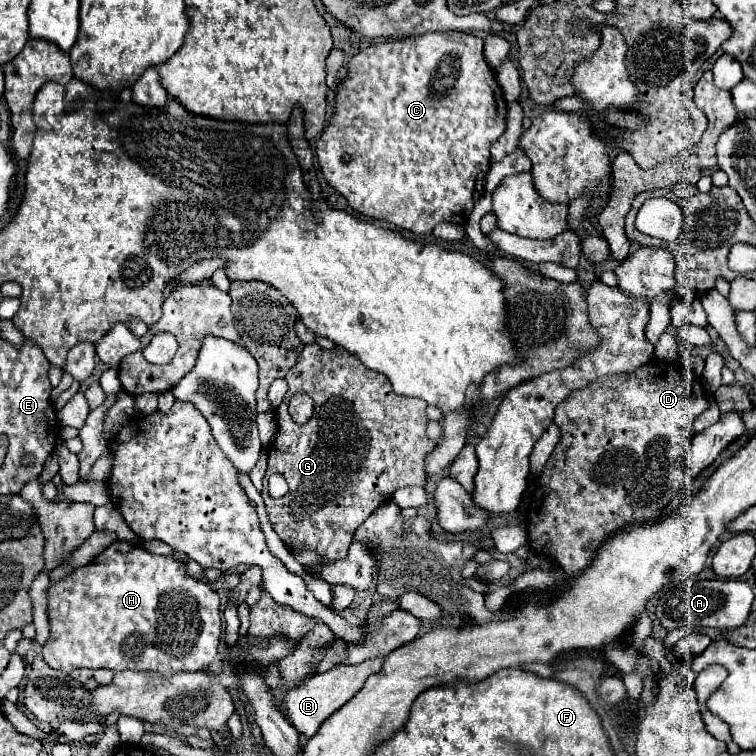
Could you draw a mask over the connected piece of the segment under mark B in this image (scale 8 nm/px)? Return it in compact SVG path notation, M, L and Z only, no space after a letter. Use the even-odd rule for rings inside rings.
M379 654L375 658L369 658L361 664L351 664L351 666L335 666L323 674L313 674L305 684L297 686L297 688L291 688L287 694L285 694L285 714L289 718L289 722L301 732L305 734L307 738L311 738L319 726L331 716L335 714L345 702L349 702L365 684L365 680L371 676L371 674L377 674L381 668L383 668L383 662L385 662L385 656Z

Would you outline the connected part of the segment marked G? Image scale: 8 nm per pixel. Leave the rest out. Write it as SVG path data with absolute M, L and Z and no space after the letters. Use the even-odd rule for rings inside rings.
M319 344L305 346L297 364L289 370L285 380L289 384L289 392L275 410L277 436L267 450L269 466L265 478L271 474L281 474L289 484L289 492L281 498L273 498L265 482L261 496L265 500L271 526L285 542L285 546L289 550L313 548L323 556L321 562L329 564L347 556L353 532L383 502L391 500L393 492L411 484L427 484L425 458L437 446L437 442L429 440L425 434L427 402L395 394L383 374L365 368L341 346L335 346L333 350L323 350ZM295 392L305 392L315 400L315 412L307 424L295 424L287 412L289 398Z

